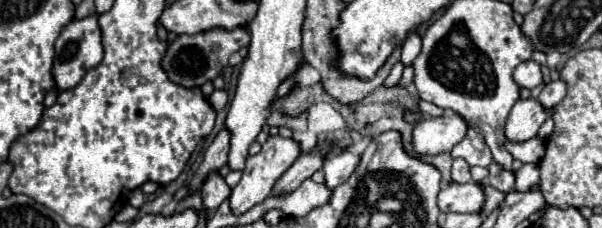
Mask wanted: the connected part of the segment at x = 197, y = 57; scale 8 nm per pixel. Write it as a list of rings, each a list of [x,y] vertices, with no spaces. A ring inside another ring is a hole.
[[[238,27],[234,31],[224,31],[224,29],[210,29],[204,33],[196,33],[196,35],[178,35],[166,55],[164,55],[164,69],[168,71],[168,77],[174,83],[180,83],[182,87],[194,87],[194,85],[202,85],[210,79],[214,79],[224,67],[228,57],[238,51],[240,47],[248,47],[250,43],[250,33],[244,27]]]

